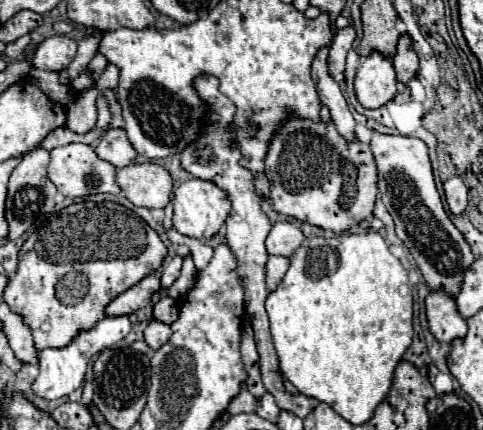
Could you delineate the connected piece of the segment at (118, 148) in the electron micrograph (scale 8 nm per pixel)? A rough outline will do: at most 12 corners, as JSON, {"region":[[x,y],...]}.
{"region":[[123,128],[103,134],[95,152],[117,168],[137,158]]}

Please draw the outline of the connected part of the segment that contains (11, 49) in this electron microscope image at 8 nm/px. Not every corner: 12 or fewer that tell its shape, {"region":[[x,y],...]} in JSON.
{"region":[[23,36],[7,44],[5,56],[17,58],[25,52],[31,38]]}

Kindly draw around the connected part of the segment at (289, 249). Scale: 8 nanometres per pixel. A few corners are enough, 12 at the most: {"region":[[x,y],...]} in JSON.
{"region":[[291,222],[273,224],[269,254],[289,258],[305,236]]}

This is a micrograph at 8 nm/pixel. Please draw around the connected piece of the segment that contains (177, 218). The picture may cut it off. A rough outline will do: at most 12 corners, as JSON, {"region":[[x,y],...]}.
{"region":[[183,182],[173,194],[173,228],[209,240],[231,202],[217,184]]}

